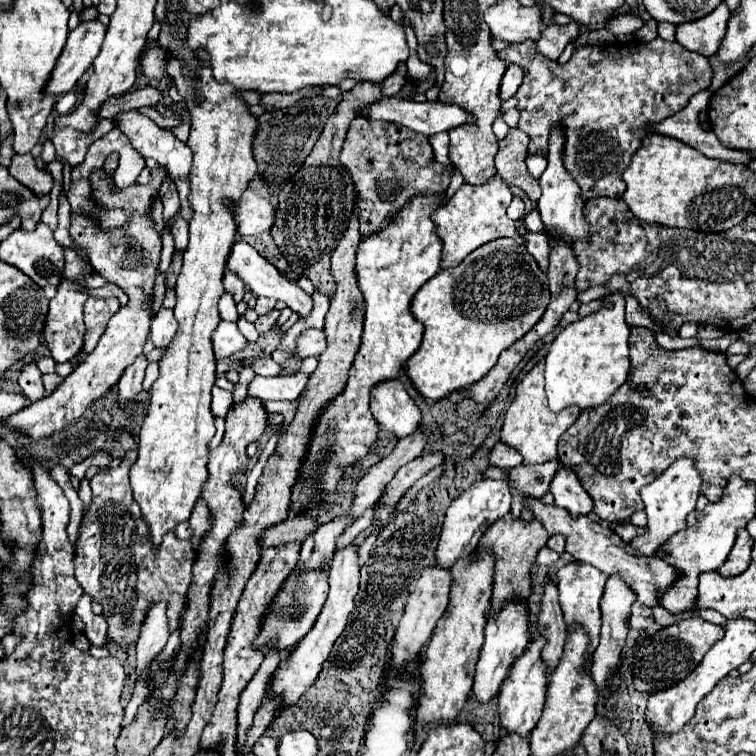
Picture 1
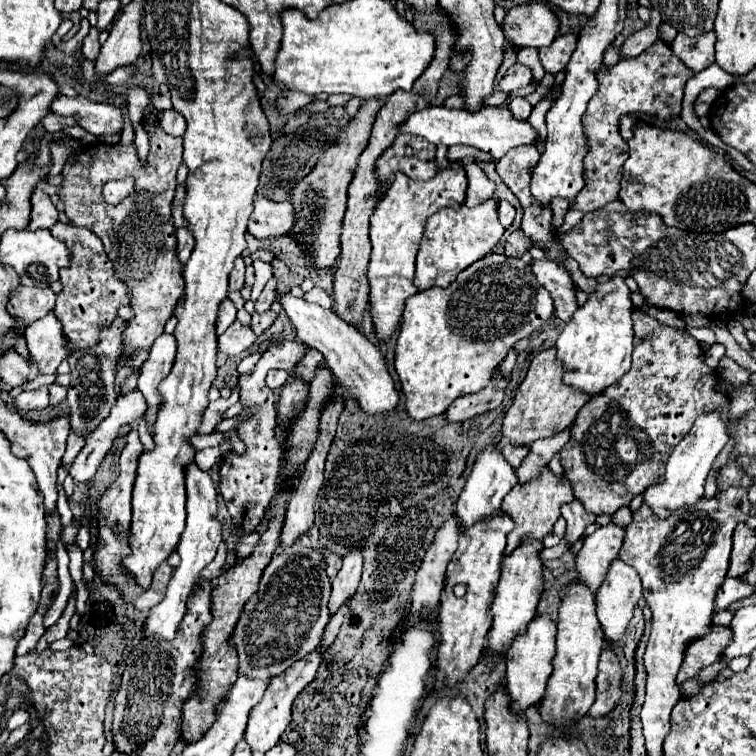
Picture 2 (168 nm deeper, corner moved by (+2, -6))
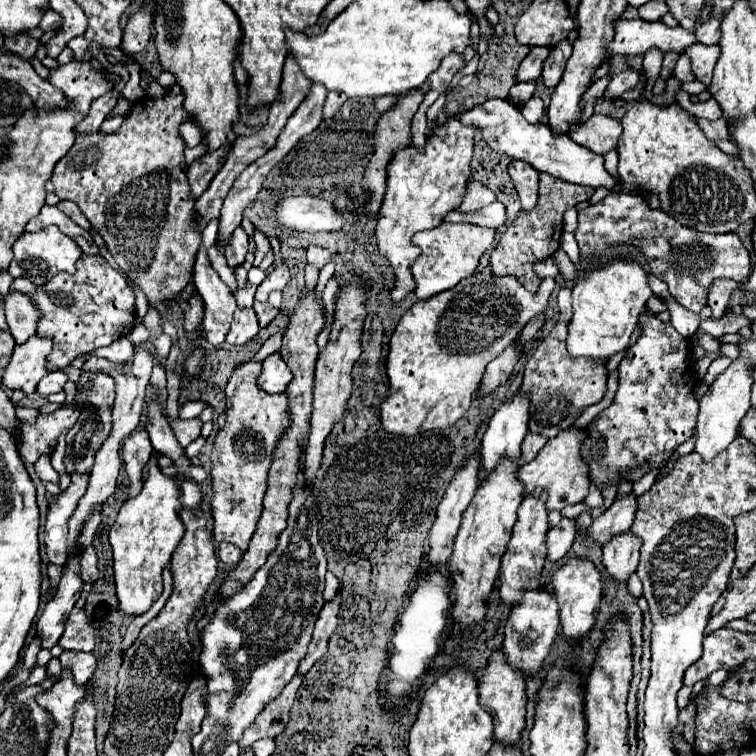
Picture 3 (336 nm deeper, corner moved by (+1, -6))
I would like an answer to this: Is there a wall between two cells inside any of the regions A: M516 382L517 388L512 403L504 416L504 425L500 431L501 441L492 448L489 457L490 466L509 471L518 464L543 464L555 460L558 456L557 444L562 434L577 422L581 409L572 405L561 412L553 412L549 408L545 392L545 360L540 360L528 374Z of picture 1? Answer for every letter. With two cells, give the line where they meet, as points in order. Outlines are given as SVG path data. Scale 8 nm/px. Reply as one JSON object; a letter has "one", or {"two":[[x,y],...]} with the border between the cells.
{"A":{"two":[[501,441],[511,445],[520,454],[523,462]]}}

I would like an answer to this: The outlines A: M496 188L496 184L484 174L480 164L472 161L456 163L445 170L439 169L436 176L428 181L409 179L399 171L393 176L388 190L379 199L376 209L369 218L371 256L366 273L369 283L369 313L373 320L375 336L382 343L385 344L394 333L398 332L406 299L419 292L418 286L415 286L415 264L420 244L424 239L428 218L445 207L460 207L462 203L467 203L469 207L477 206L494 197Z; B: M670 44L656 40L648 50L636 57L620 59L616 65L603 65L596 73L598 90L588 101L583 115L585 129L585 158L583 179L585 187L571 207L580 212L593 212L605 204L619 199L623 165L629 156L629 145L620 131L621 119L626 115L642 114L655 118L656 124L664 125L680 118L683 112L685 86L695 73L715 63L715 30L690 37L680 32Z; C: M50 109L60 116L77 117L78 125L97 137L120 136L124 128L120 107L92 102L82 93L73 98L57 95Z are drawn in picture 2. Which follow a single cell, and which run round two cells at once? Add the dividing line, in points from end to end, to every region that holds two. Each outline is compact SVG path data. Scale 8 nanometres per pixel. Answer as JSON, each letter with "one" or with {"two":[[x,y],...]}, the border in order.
{"A":{"two":[[459,163],[467,181],[465,202]]},"B":{"two":[[669,44],[669,47],[694,73]]},"C":"one"}

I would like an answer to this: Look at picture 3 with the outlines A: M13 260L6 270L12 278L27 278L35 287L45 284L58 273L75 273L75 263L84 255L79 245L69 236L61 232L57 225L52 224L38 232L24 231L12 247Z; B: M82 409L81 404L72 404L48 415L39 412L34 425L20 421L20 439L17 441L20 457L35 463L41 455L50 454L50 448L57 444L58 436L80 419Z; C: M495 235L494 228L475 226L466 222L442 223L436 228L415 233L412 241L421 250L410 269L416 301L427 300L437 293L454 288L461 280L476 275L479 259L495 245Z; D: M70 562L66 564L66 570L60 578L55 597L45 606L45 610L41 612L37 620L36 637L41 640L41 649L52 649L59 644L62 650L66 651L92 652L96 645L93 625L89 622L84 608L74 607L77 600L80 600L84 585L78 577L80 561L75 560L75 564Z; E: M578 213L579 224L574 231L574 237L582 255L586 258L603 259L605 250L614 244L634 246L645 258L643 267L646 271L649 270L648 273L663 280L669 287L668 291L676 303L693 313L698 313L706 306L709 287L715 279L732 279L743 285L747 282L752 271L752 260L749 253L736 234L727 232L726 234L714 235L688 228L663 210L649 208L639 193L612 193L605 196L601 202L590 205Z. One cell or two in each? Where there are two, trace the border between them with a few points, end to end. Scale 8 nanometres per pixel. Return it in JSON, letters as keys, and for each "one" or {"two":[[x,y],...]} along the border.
{"A":"one","B":"one","C":"one","D":{"two":[[73,606],[68,611],[63,630],[57,641],[58,643]]},"E":"one"}

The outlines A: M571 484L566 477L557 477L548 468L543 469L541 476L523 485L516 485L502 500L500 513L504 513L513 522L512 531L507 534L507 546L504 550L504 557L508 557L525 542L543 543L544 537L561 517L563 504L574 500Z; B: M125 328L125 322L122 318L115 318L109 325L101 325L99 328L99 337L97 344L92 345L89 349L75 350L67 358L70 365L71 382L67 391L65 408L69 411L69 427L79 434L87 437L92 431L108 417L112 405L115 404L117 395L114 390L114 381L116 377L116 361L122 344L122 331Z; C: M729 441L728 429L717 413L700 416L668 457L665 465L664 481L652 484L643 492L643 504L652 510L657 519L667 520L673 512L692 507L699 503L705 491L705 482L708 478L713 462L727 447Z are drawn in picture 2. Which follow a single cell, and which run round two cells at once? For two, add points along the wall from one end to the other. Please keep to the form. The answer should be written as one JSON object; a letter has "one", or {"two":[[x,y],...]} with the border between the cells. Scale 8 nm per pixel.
{"A":"one","B":"one","C":"one"}

